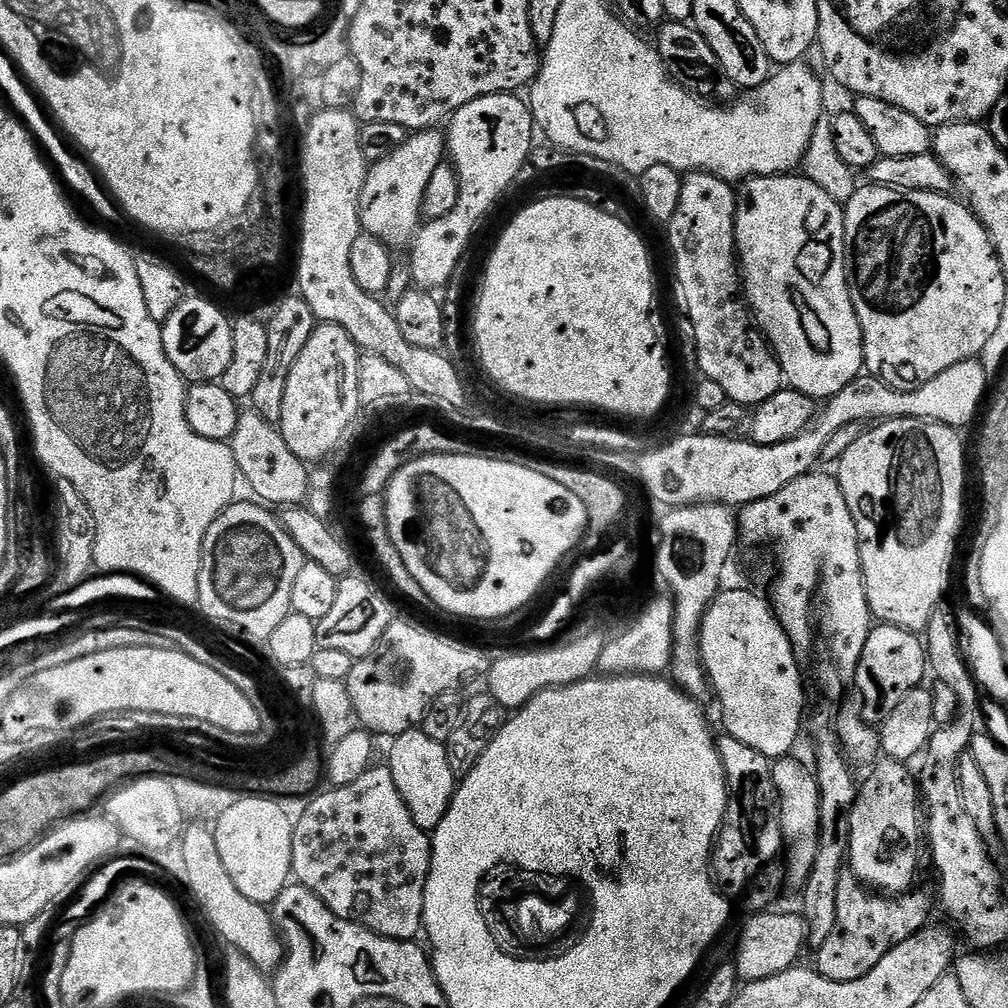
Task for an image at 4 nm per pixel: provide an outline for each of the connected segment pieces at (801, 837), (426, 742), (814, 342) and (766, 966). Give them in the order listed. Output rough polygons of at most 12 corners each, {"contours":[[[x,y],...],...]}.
{"contours":[[[795,755],[772,766],[786,880],[803,889],[818,858],[820,787]],[[416,726],[386,767],[423,832],[436,831],[458,787],[446,747]],[[803,174],[736,194],[742,292],[795,391],[865,371],[844,209]],[[757,912],[734,957],[741,981],[797,967],[806,952],[803,915]]]}

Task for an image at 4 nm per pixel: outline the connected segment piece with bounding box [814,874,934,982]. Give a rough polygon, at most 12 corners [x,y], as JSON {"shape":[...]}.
{"shape":[[851,874],[815,953],[834,982],[870,974],[929,923],[933,897],[893,898]]}

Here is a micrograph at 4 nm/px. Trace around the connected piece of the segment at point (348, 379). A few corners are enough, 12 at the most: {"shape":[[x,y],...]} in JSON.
{"shape":[[317,323],[286,382],[282,438],[319,462],[361,415],[362,353]]}

